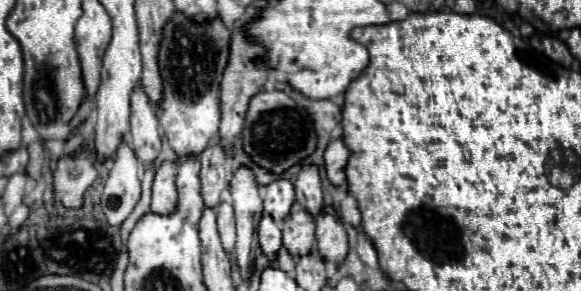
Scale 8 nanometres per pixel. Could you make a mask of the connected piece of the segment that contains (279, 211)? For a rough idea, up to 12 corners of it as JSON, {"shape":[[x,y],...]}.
{"shape":[[291,181],[263,189],[263,211],[283,221],[295,201]]}

